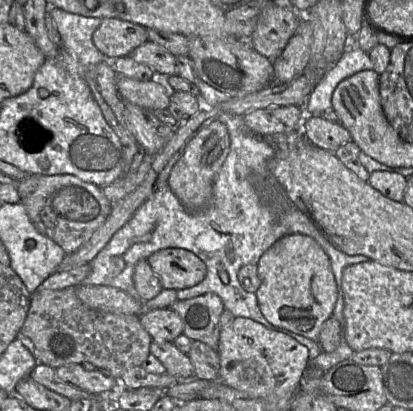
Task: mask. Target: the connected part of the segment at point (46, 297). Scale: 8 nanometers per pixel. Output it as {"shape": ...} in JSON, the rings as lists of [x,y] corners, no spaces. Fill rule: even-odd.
{"shape":[[[75,287],[61,290],[39,288],[31,294],[30,307],[21,328],[21,333],[30,338],[35,346],[39,363],[56,369],[62,365],[90,363],[119,380],[130,368],[141,366],[150,354],[152,338],[140,322],[140,316],[95,310],[86,306],[77,296]]]}

